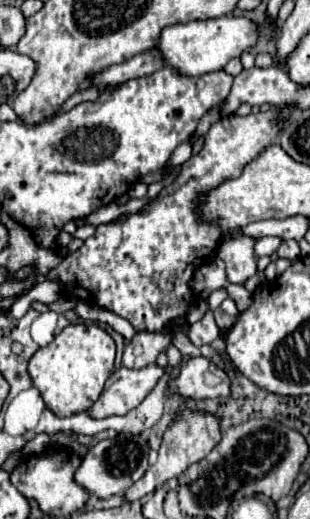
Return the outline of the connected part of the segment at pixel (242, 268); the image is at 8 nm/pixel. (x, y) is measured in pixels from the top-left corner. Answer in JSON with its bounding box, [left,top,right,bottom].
[218,230,256,284]

